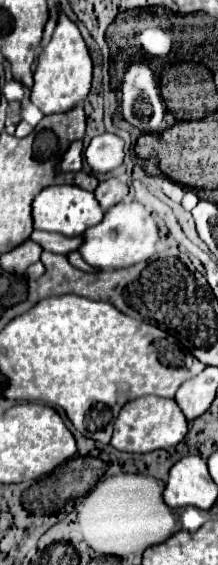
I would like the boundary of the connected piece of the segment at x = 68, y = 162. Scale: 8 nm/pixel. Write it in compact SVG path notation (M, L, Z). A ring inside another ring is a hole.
M76 141L76 143L72 143L72 147L64 153L64 159L60 161L62 165L60 165L60 169L62 169L62 173L70 172L70 171L80 171L83 167L83 142Z

